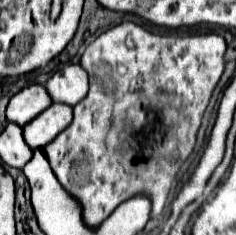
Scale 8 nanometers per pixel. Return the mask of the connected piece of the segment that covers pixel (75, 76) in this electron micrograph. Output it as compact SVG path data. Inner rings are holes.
M68 64L46 82L46 90L52 102L76 106L88 92L88 74L78 64Z

